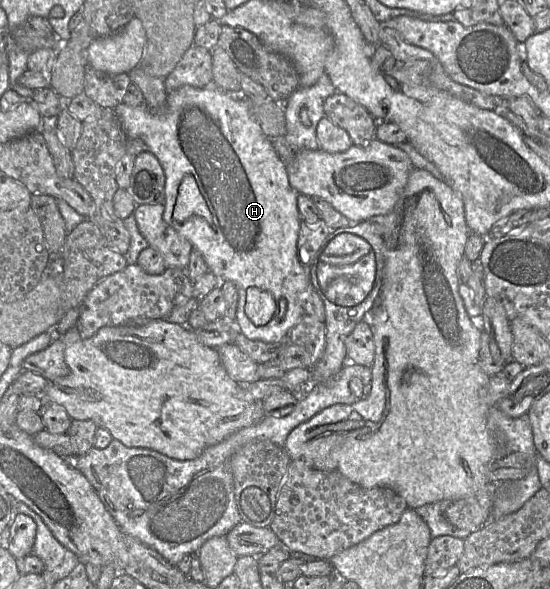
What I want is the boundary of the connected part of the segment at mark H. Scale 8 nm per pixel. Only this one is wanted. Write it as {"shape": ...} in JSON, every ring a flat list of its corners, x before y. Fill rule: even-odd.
{"shape":[[184,85,167,94,165,109,152,111,146,103,132,107,121,103,114,109,127,138,141,139,148,151,160,161,165,173,164,221,189,240,202,254,209,271,221,282,231,281,237,286,239,300,236,321,238,331,250,340,277,343,288,338,291,330,305,314,304,304,311,285,309,269,299,261,297,242,301,217,297,206,298,193,291,187,286,167,275,151,272,140,262,131,251,114,245,96,231,95,215,85,196,88],[191,174,212,213,213,223,201,216,191,216,185,222,174,220,173,214,184,176],[257,287,272,294,277,302,273,319,264,326,256,326,245,312,247,289]]}

